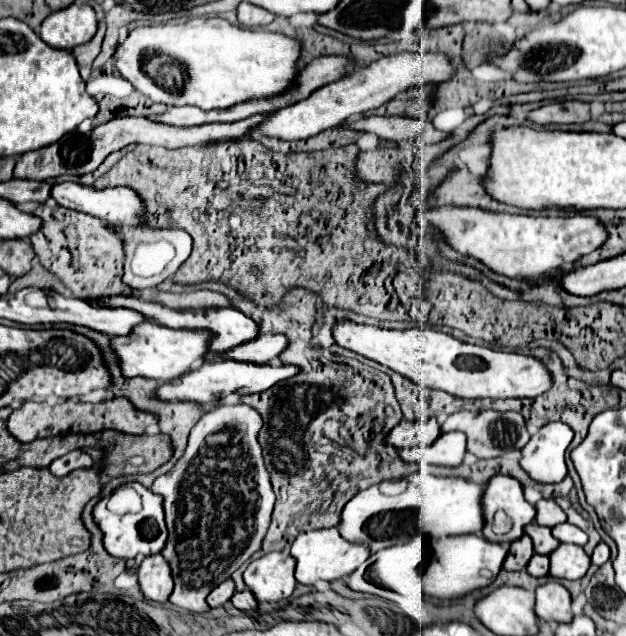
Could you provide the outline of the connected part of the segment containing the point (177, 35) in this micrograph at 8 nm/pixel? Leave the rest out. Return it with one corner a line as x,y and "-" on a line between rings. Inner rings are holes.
194,18
186,24
158,24
158,26
140,26
134,28
122,46
116,50
116,70
142,94
152,98
154,102
162,102
168,106
196,106
202,110
224,110
230,106
236,106
240,102
248,100
260,100
260,98
272,98
288,92
300,74
298,60
302,54
302,44
290,36
278,34
278,32
266,32
266,30
250,30
230,24
224,18
-
146,50
156,50
164,56
178,58
186,68
186,86
182,92
168,92
160,88
148,74
144,74
144,56

